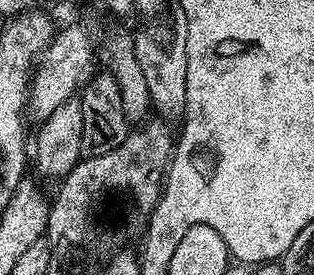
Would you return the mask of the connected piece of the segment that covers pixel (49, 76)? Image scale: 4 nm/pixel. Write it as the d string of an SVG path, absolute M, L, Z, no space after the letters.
M69 25L66 29L58 28L51 43L41 52L29 83L29 100L27 113L30 118L44 119L55 111L68 97L74 96L85 82L93 76L95 66L95 49L93 37L81 25Z

